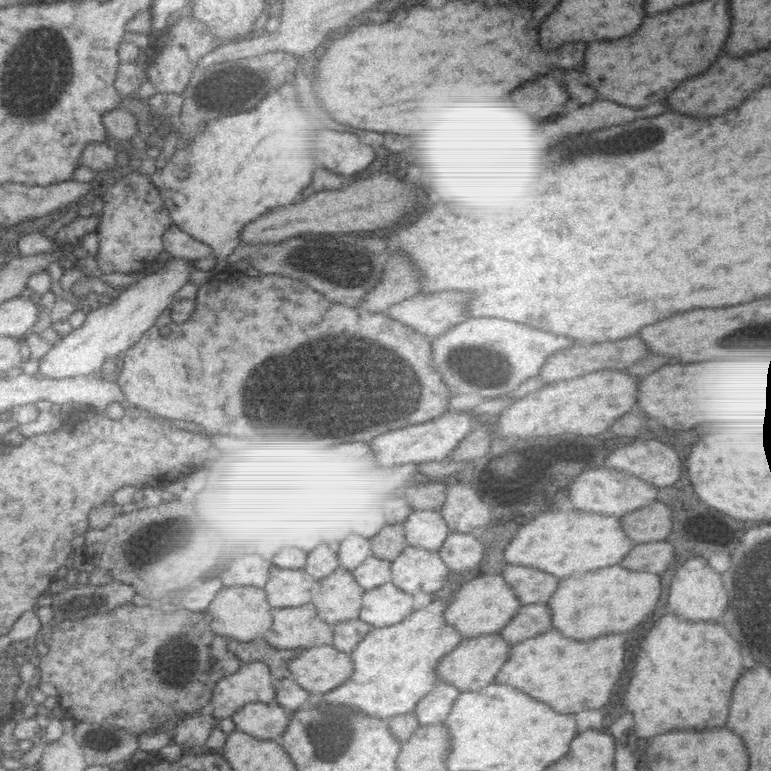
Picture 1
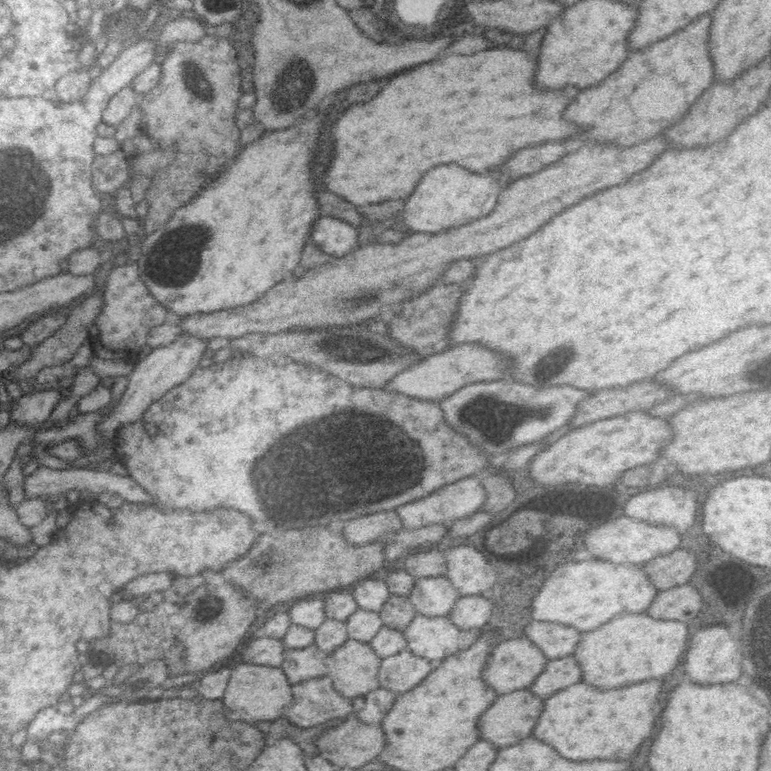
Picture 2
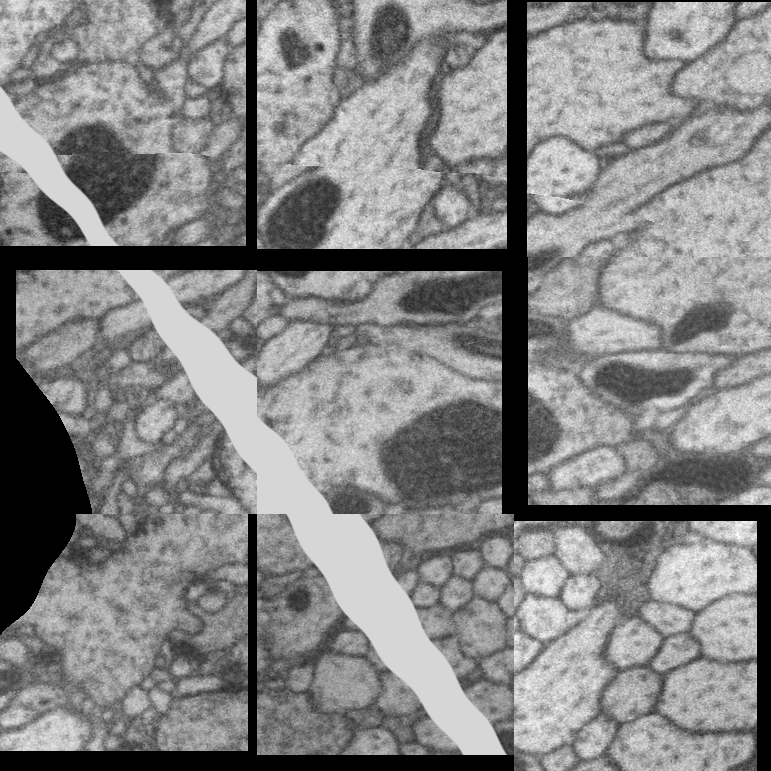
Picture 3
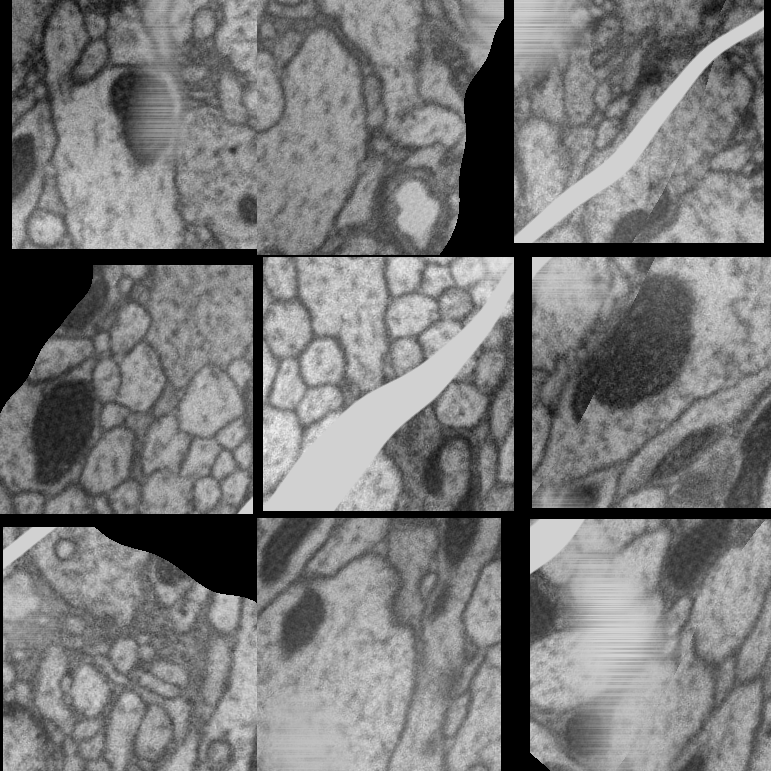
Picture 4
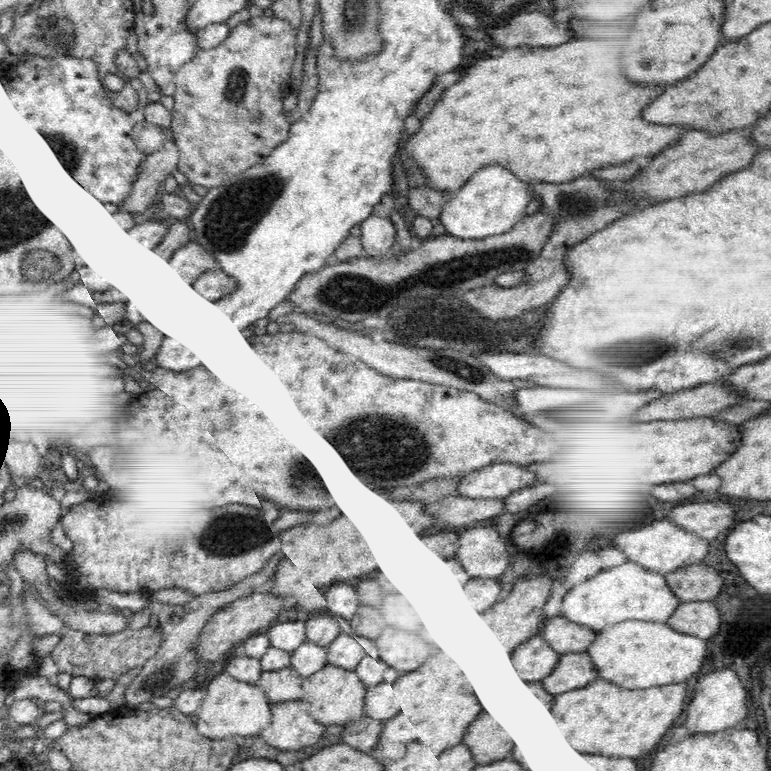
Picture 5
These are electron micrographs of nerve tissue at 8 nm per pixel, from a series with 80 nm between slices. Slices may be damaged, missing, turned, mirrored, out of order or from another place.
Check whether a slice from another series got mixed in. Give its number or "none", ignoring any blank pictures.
none

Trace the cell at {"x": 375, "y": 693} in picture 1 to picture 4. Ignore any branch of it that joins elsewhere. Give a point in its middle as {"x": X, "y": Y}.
{"x": 341, "y": 286}

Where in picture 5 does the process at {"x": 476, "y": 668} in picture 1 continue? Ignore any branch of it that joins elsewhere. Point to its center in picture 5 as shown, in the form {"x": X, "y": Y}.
{"x": 492, "y": 735}

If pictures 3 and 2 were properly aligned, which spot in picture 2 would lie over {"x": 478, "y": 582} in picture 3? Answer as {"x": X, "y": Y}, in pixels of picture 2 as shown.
{"x": 350, "y": 624}

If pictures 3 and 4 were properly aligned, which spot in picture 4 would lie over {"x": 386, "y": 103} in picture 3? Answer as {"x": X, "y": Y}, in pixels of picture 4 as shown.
{"x": 390, "y": 1}

